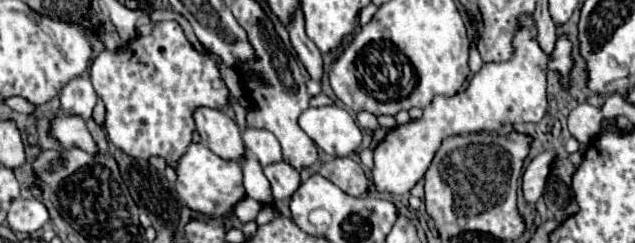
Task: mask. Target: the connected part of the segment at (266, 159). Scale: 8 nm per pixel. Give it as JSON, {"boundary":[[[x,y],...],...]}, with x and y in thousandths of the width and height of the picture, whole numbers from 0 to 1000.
{"boundary":[[[389,527],[383,543],[383,584],[392,634],[398,634],[411,683],[424,683],[430,667],[443,667],[443,601],[436,568],[420,543],[420,535],[405,535],[405,527]]]}

